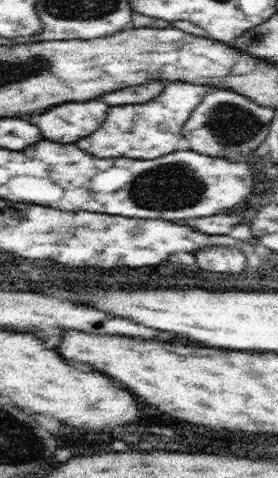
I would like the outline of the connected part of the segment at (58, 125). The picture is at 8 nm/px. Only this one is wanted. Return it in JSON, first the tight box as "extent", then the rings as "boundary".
{"extent":[37,98,109,144],"boundary":[[[93,98],[86,102],[69,102],[49,107],[38,115],[37,127],[44,139],[70,144],[91,135],[105,121],[109,105],[103,99]]]}

